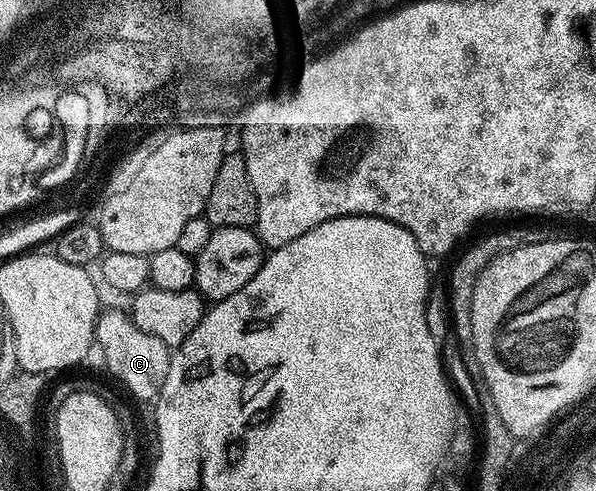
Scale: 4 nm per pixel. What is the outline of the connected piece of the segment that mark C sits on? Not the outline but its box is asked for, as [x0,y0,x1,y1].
[83,312,171,400]

